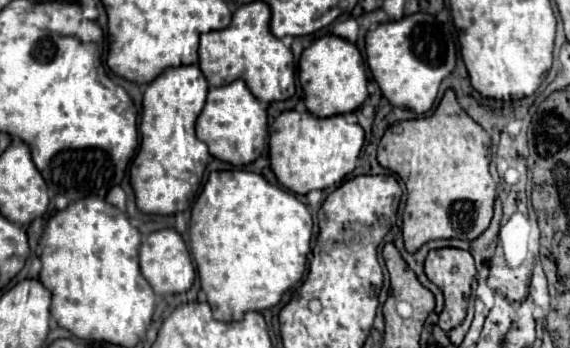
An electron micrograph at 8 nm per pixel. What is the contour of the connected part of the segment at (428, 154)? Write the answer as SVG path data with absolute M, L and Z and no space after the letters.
M451 89L431 117L399 121L385 131L377 161L405 179L407 205L401 229L409 253L435 239L475 241L489 227L497 189L489 173L489 141L487 131L459 107Z

